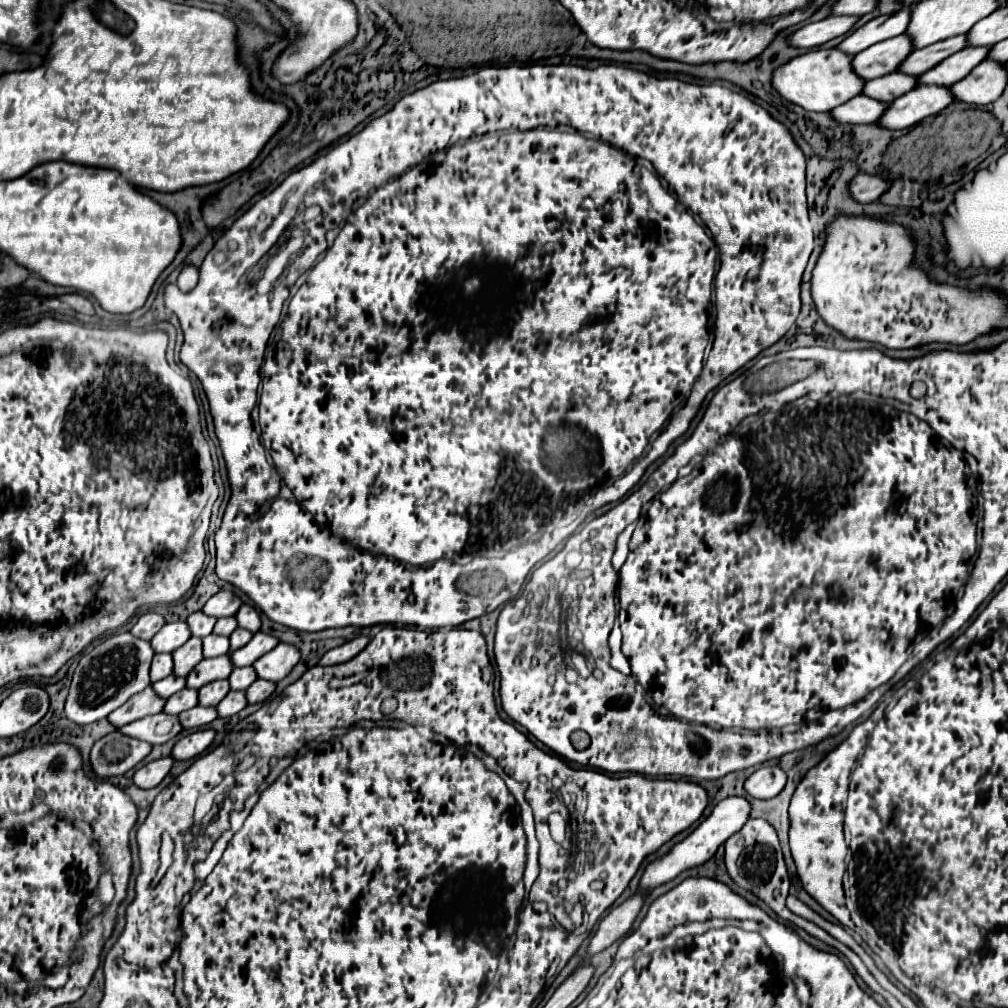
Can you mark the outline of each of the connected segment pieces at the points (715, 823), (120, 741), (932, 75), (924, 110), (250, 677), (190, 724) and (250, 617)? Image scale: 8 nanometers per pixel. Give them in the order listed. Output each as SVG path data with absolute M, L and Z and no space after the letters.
M730 796L730 798L724 798L720 800L712 814L694 830L690 832L684 840L676 842L664 856L656 858L654 862L650 862L646 868L644 868L644 874L640 878L640 888L642 890L650 890L650 888L656 888L664 882L670 882L674 880L680 872L688 870L688 868L694 868L694 866L700 866L704 862L708 862L720 844L724 844L734 832L738 832L742 828L742 824L748 820L748 814L750 814L750 804L746 798L736 798L736 796Z
M110 732L94 742L90 750L90 768L100 778L122 776L132 770L148 752L152 744L128 738L120 732Z
M964 48L948 60L942 60L936 68L920 74L920 84L954 84L970 74L970 70L980 64L988 54L988 48Z
M916 86L912 92L890 102L888 112L884 112L876 124L888 130L904 130L928 116L936 116L950 102L952 96L946 86Z
M246 666L246 668L234 668L232 674L228 676L230 690L246 690L256 678L258 676L256 676L254 668L250 668L250 666Z
M196 706L196 708L190 708L182 714L178 714L178 720L182 724L184 730L194 730L194 728L202 728L206 724L210 724L212 720L216 720L216 708L202 708L202 706Z
M242 604L234 618L238 620L240 628L246 628L250 632L256 632L260 628L260 616L258 616L258 612L250 604Z

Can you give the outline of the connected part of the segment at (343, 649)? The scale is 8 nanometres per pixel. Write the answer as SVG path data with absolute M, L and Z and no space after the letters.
M358 636L358 638L354 638L354 640L350 640L350 642L346 642L346 644L342 644L342 646L338 646L338 648L332 648L332 650L328 650L322 658L320 658L320 666L332 666L332 664L342 664L342 662L346 662L346 660L350 660L350 658L354 658L360 650L364 650L366 648L366 644L370 642L370 638L366 638L366 636Z

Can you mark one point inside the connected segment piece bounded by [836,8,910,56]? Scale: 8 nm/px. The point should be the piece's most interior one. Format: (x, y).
(884, 27)

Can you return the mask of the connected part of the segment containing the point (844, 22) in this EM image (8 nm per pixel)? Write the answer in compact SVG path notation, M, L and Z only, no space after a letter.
M828 16L820 22L808 24L796 30L794 34L790 34L788 44L794 48L816 48L836 36L846 34L856 20L858 20L856 16Z

